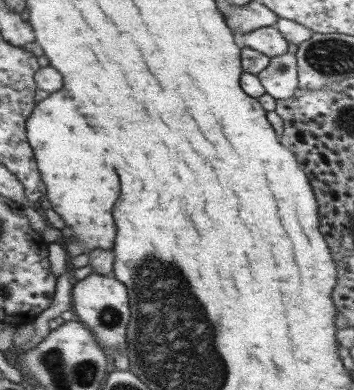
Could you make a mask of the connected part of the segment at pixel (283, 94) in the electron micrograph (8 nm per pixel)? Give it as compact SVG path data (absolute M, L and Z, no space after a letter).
M286 52L271 59L271 64L257 74L266 90L266 96L272 100L291 98L298 88L298 64L296 54Z

